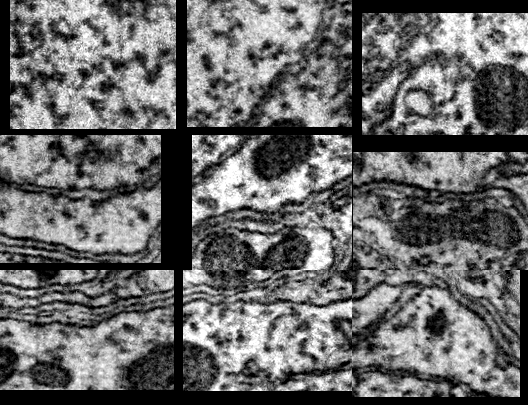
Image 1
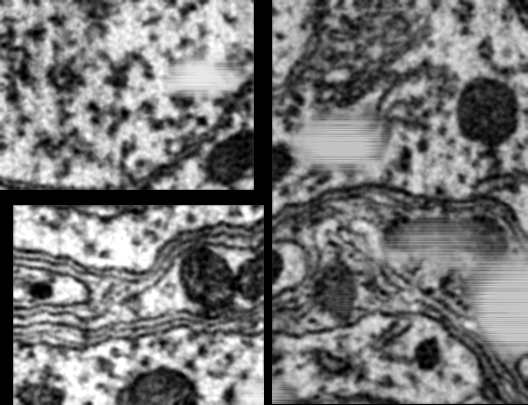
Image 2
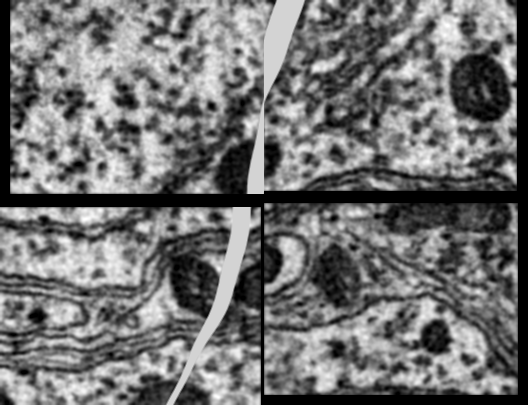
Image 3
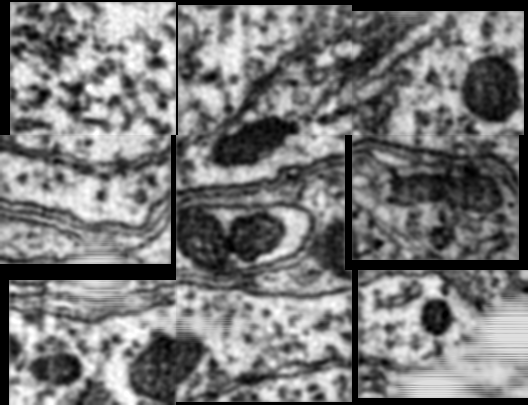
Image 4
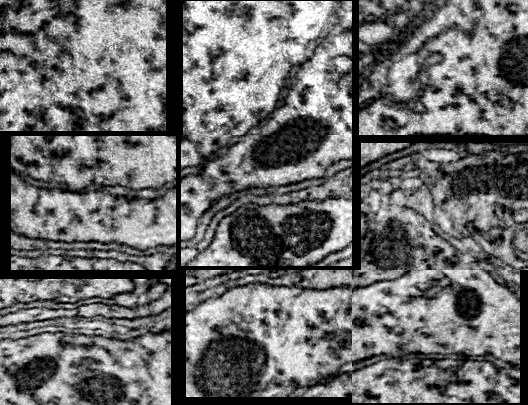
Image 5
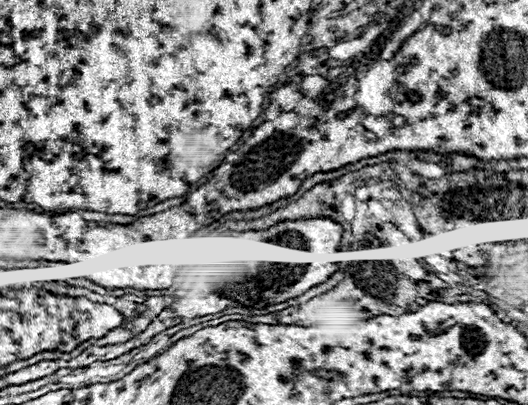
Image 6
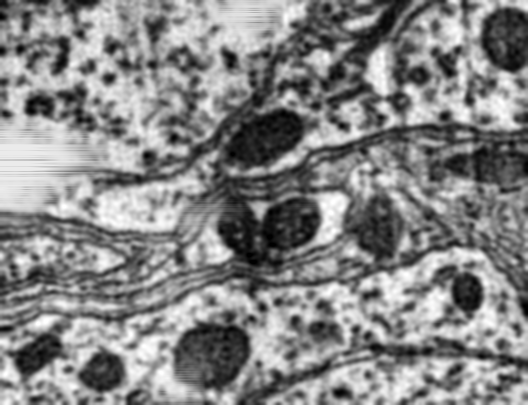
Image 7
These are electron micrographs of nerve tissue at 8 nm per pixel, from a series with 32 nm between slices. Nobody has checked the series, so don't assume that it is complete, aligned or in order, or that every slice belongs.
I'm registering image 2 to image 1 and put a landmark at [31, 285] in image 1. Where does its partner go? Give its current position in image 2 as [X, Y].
[22, 305]

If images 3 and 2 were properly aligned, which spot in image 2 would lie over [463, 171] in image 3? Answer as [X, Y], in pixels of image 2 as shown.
[463, 192]

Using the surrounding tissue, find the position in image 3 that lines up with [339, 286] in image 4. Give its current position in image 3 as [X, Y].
[340, 312]

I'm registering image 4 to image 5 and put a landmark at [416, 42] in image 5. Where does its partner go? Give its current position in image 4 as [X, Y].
[385, 61]

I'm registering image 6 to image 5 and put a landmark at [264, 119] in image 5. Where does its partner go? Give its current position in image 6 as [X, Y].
[244, 135]

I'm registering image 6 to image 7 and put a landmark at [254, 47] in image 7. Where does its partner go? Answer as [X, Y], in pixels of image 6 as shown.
[249, 80]

